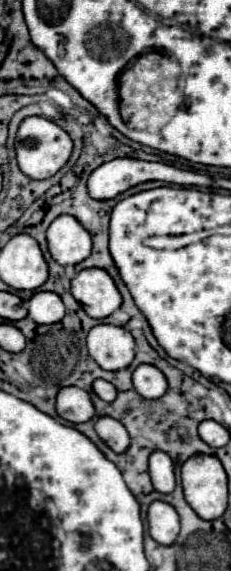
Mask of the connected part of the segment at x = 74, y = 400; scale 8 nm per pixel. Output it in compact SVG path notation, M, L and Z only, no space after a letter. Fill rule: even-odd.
M65 386L57 394L57 414L67 422L79 424L95 416L95 406L89 392L77 386Z

